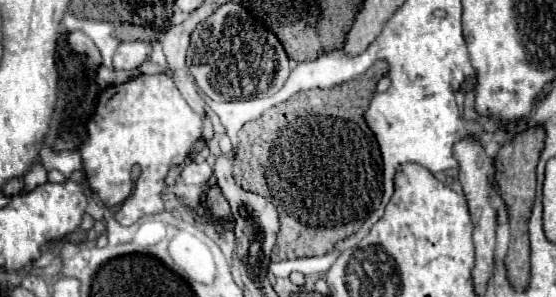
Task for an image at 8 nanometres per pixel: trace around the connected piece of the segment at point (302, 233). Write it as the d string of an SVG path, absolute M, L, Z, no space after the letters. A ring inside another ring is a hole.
M379 62L371 68L373 74L359 74L352 80L341 84L335 84L335 88L309 88L309 92L301 92L295 96L289 96L287 100L277 100L275 97L250 98L255 102L255 118L245 122L241 126L241 132L237 134L237 146L233 156L233 176L237 184L243 190L263 194L265 198L271 198L279 210L279 222L281 230L277 236L277 244L273 250L273 262L281 260L295 260L295 258L307 258L307 256L323 256L333 250L333 246L339 240L349 238L355 234L365 218L371 212L371 200L367 198L365 190L365 170L363 170L363 154L361 144L353 146L353 134L373 134L369 126L363 120L363 112L375 93L377 82L385 74L387 64Z

